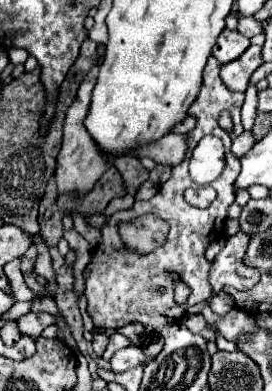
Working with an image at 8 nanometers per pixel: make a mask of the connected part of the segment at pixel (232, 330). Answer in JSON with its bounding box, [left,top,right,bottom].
[202,307,256,341]

